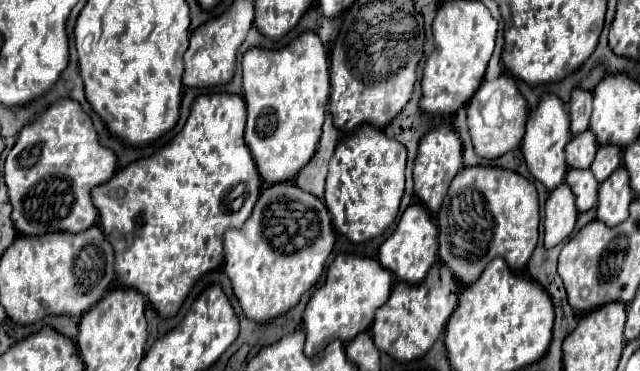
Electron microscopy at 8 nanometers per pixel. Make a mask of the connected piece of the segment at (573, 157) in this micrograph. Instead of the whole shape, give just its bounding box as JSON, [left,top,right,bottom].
[565,130,597,168]

